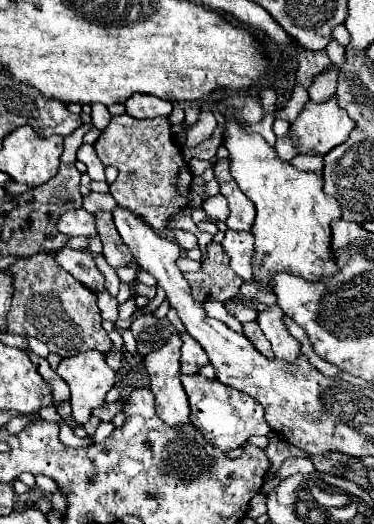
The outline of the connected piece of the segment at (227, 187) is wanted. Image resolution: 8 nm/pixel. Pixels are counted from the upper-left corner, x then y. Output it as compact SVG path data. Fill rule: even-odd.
M219 159L213 167L215 179L219 181L221 195L229 203L229 217L227 217L227 227L237 229L237 231L249 231L253 227L255 219L255 205L239 191L235 179L229 173L229 159Z

